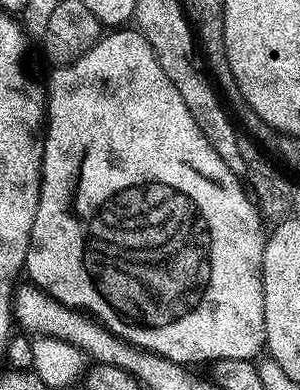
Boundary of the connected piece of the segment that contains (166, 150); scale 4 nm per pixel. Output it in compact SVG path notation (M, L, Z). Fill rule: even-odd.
M114 28L109 32L103 33L97 44L92 48L88 48L88 52L84 52L84 56L80 56L80 60L76 60L67 66L56 66L49 71L50 79L47 80L46 86L44 82L44 137L42 139L42 187L40 188L40 196L38 197L38 207L36 208L36 220L32 224L32 232L30 233L30 247L26 253L26 264L24 274L33 285L41 288L48 296L55 299L62 306L69 306L71 310L77 312L85 312L91 319L97 320L111 334L117 338L122 338L125 342L138 347L143 352L151 354L159 354L162 358L167 358L173 362L181 362L183 364L191 364L190 362L206 361L207 364L213 364L220 358L231 358L232 360L251 360L257 359L263 353L266 344L266 329L264 328L264 288L262 287L262 257L264 256L264 248L268 237L267 231L262 231L263 215L260 213L257 205L252 201L251 195L248 193L247 187L240 181L239 175L234 174L224 160L220 160L220 156L216 156L216 148L212 148L212 144L208 144L208 140L204 136L204 132L200 132L200 124L196 124L196 120L192 116L192 112L188 112L188 104L184 104L184 96L180 96L180 92L176 92L176 88L172 84L172 80L168 80L168 76L164 76L164 68L160 68L158 58L154 55L154 49L148 44L148 40L139 34L134 28Z

